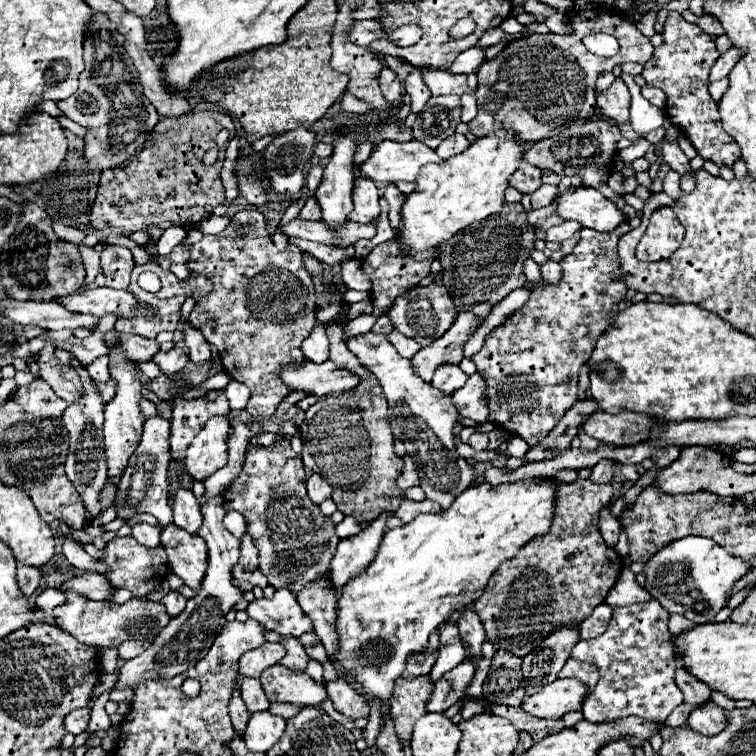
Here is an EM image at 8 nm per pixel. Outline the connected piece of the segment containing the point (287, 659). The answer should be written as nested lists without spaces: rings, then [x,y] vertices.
[[[288,636],[288,638],[284,638],[284,648],[288,650],[288,654],[284,656],[282,664],[284,664],[286,668],[306,672],[306,666],[308,666],[308,660],[310,660],[310,658],[308,658],[308,654],[304,652],[302,644],[300,644],[296,638]]]

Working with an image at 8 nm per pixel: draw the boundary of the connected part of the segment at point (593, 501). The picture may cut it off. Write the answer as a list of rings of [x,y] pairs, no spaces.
[[[580,478],[572,484],[558,484],[550,532],[534,538],[512,560],[504,562],[474,604],[490,644],[498,644],[506,652],[524,658],[540,646],[544,636],[550,636],[556,628],[582,624],[606,600],[622,570],[620,556],[604,544],[598,530],[600,508],[612,496],[612,484],[594,484]]]

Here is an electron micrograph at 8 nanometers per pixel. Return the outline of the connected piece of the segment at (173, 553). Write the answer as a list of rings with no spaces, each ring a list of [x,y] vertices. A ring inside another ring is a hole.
[[[168,526],[162,530],[162,546],[168,554],[170,570],[182,578],[194,592],[200,590],[200,580],[208,566],[208,548],[200,536],[188,534],[182,528]]]

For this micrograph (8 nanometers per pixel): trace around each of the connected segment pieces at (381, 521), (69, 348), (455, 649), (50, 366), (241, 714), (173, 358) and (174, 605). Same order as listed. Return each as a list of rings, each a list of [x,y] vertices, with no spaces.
[[[384,512],[360,534],[340,540],[336,556],[332,558],[328,570],[336,596],[340,596],[340,588],[344,588],[344,584],[348,584],[348,580],[352,580],[356,572],[364,572],[364,568],[368,568],[368,564],[372,562],[372,556],[376,556],[376,548],[380,546],[380,538],[384,534],[386,516],[390,516],[390,512]]]
[[[104,316],[100,326],[88,338],[84,338],[84,340],[68,338],[62,344],[58,344],[58,348],[74,354],[80,360],[80,364],[88,366],[92,360],[106,354],[106,344],[102,338],[104,338],[106,330],[114,330],[114,322],[116,322],[116,316]]]
[[[442,624],[440,626],[440,650],[438,660],[430,672],[430,678],[436,682],[444,672],[456,668],[464,660],[464,646],[458,636],[456,624]]]
[[[48,342],[40,354],[38,360],[40,376],[52,386],[52,390],[66,400],[68,404],[74,404],[80,400],[80,376],[74,374],[72,366],[64,366],[54,358],[54,344]]]
[[[238,688],[234,690],[234,696],[230,700],[230,718],[232,718],[232,724],[234,724],[236,734],[238,736],[244,736],[244,728],[246,728],[246,724],[250,720],[250,714],[246,710],[246,704],[240,698],[240,690]]]
[[[172,348],[168,352],[160,350],[154,358],[156,366],[164,372],[164,374],[174,374],[174,372],[180,372],[186,364],[188,364],[188,354],[182,350],[182,348]]]
[[[172,590],[168,596],[162,598],[162,604],[166,606],[166,612],[174,618],[174,616],[178,616],[186,608],[186,598],[182,594],[178,594],[178,592]]]

